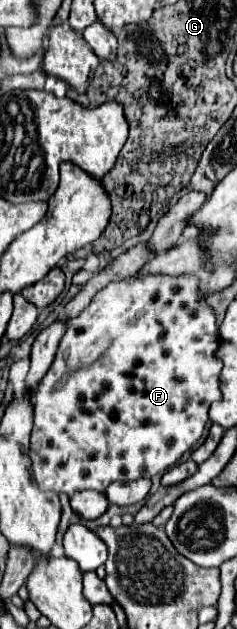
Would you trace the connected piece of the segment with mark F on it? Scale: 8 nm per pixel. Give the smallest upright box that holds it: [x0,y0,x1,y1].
[30,277,220,495]

